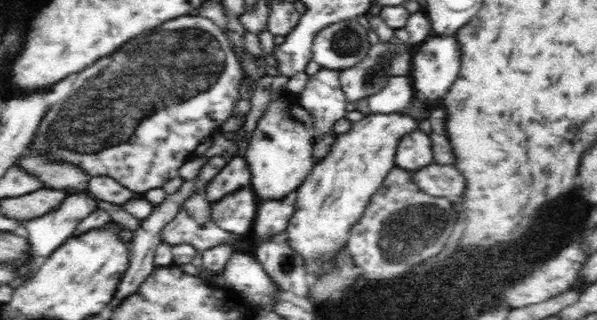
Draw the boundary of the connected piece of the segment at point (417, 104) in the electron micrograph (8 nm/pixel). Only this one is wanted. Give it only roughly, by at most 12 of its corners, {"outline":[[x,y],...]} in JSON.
{"outline":[[369,112],[296,190],[283,235],[311,277],[345,248],[413,112]]}

